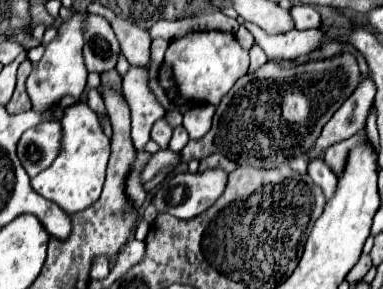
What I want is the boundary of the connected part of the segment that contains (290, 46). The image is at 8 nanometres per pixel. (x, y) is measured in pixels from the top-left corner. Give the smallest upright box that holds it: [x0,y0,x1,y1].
[245,22,325,60]

